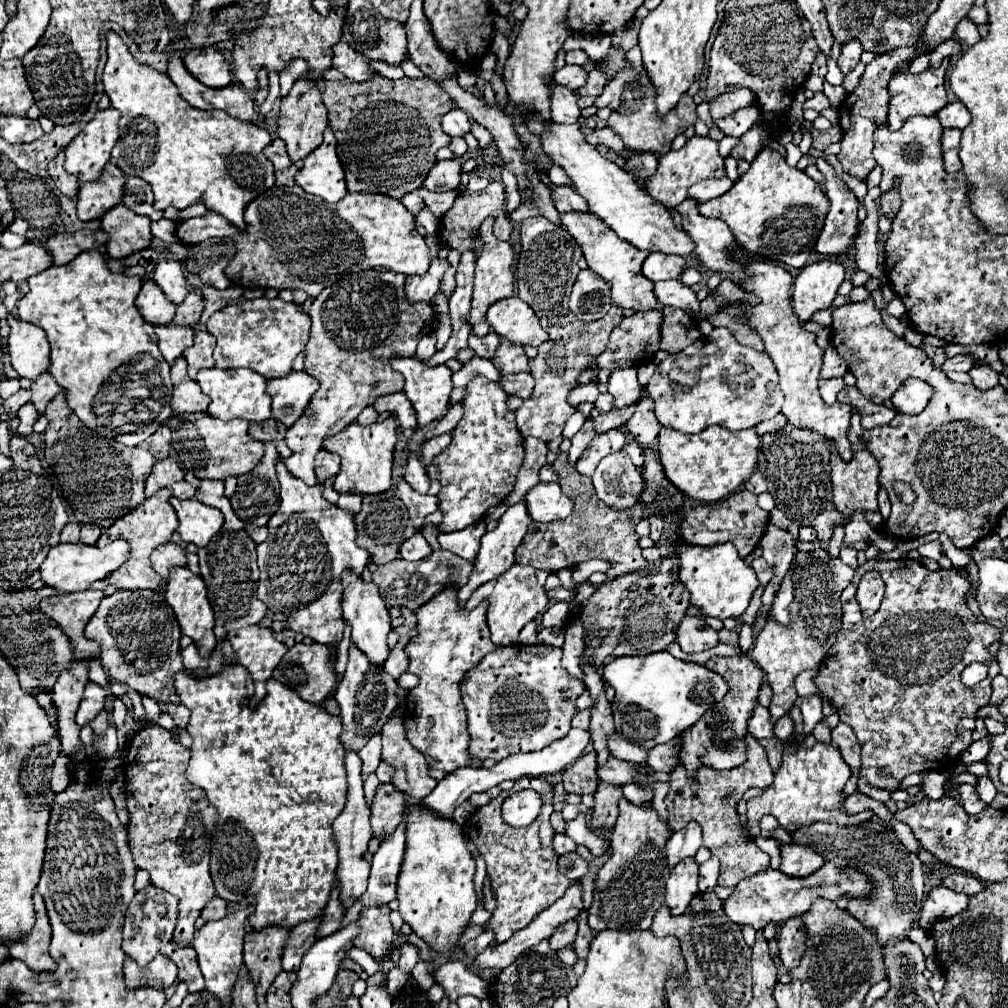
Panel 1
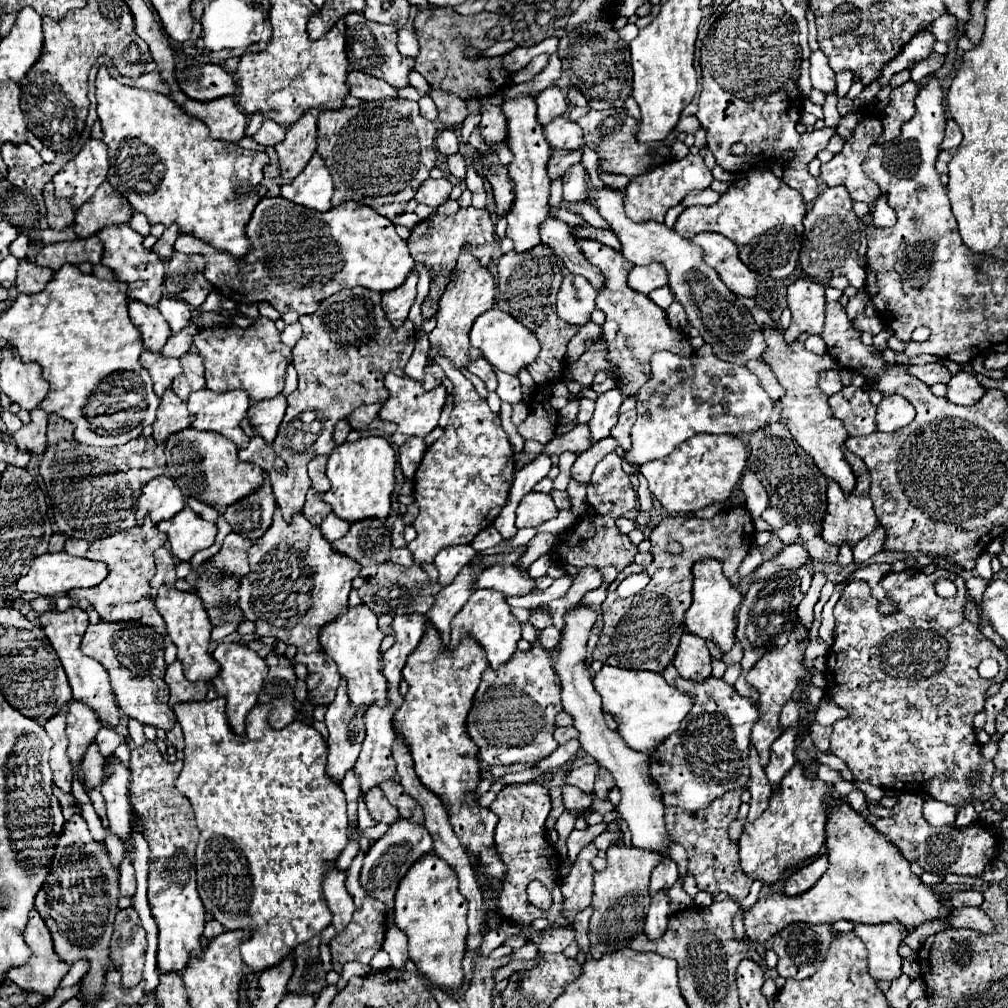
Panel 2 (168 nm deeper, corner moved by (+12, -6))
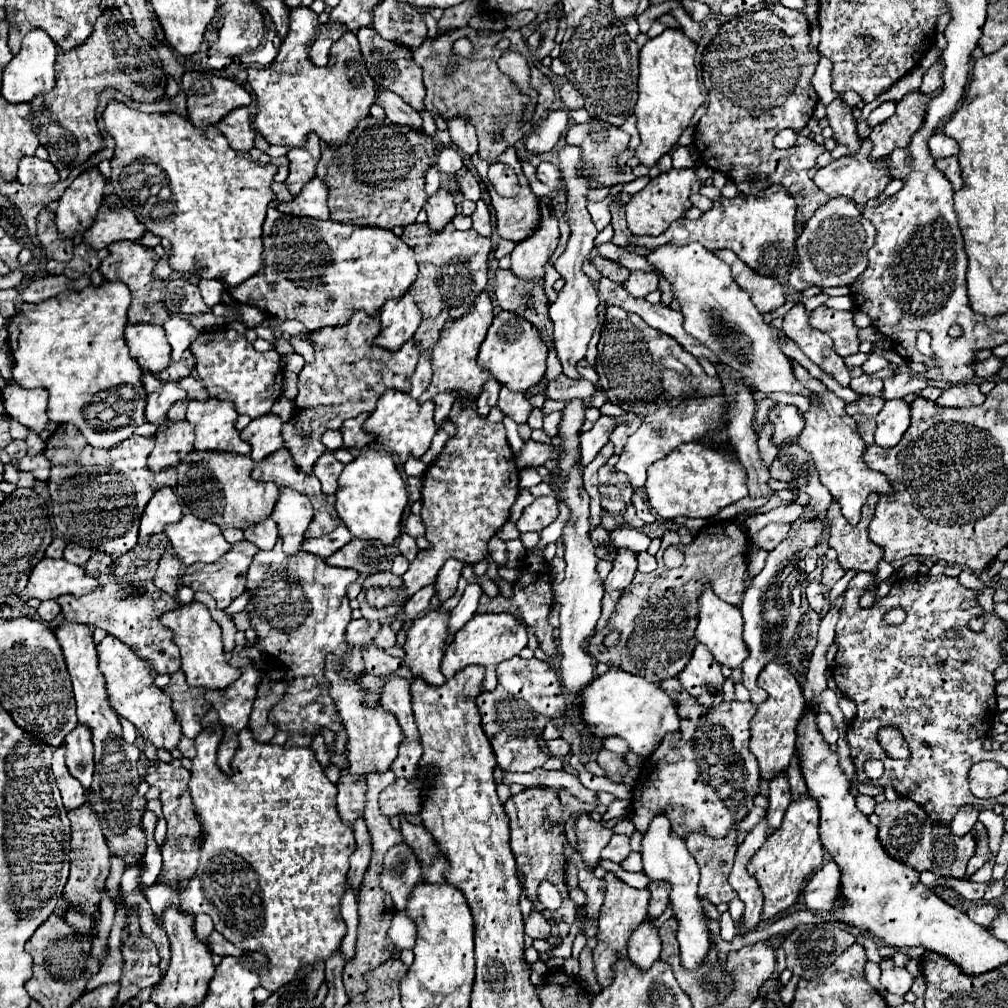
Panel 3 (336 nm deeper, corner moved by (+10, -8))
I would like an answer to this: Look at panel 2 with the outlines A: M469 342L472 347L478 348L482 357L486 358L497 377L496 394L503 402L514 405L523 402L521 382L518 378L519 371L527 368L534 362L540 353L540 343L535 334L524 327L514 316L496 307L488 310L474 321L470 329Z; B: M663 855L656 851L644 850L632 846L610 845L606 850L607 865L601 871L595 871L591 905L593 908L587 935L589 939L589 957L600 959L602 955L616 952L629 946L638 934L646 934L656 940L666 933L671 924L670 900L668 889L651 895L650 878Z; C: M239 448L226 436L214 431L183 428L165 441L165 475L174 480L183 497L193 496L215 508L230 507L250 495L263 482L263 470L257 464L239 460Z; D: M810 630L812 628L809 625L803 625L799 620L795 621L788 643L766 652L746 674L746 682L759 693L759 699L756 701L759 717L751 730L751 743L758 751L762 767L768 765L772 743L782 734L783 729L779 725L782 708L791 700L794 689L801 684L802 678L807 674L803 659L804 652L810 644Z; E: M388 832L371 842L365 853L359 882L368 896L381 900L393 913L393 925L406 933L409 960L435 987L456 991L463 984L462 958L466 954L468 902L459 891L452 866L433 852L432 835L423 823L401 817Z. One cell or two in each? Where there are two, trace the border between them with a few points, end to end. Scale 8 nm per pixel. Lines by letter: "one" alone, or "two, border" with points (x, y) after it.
A: two, border (493, 368), (496, 367), (501, 371), (516, 375)
B: two, border (652, 895), (642, 924), (643, 932)
C: one
D: one
E: two, border (432, 851), (418, 858), (400, 879), (393, 896), (392, 911)

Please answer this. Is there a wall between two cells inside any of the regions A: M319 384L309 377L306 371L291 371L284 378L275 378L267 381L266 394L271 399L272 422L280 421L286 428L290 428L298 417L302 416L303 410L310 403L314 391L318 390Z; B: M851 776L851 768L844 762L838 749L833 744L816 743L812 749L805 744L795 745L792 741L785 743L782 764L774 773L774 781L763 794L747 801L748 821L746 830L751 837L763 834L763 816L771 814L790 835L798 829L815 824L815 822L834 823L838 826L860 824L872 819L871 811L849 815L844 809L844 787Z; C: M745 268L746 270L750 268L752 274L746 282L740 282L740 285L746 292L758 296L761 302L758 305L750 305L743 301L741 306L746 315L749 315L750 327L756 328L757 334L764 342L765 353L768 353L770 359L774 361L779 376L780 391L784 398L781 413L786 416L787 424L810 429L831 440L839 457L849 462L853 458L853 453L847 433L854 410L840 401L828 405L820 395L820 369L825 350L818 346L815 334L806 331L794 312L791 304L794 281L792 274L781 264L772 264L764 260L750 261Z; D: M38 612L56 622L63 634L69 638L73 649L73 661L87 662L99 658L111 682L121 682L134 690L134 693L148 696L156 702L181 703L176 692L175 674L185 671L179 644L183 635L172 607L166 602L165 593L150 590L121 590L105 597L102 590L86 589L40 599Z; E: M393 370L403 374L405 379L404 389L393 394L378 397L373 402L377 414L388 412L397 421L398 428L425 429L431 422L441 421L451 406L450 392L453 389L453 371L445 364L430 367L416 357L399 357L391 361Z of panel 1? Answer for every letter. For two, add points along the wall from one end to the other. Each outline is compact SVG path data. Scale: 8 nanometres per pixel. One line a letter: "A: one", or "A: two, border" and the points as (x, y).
A: one
B: one
C: one
D: two, border (105, 597), (99, 602), (98, 607), (84, 629), (84, 634), (99, 645), (99, 658)
E: two, border (403, 391), (403, 394), (414, 410), (417, 428)

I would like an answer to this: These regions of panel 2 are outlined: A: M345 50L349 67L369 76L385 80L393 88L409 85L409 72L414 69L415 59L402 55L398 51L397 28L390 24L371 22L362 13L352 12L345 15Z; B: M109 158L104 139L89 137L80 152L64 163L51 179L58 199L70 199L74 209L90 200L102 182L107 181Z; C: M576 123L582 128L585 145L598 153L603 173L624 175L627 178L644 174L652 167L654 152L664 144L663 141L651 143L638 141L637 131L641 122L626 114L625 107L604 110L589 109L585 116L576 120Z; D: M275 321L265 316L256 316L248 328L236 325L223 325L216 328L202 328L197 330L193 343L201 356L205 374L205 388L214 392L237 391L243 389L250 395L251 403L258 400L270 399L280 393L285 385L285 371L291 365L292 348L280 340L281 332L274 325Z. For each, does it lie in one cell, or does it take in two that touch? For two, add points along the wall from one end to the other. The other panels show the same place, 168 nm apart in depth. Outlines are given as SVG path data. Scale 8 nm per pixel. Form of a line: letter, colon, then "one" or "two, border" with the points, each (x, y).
A: one
B: one
C: one
D: one

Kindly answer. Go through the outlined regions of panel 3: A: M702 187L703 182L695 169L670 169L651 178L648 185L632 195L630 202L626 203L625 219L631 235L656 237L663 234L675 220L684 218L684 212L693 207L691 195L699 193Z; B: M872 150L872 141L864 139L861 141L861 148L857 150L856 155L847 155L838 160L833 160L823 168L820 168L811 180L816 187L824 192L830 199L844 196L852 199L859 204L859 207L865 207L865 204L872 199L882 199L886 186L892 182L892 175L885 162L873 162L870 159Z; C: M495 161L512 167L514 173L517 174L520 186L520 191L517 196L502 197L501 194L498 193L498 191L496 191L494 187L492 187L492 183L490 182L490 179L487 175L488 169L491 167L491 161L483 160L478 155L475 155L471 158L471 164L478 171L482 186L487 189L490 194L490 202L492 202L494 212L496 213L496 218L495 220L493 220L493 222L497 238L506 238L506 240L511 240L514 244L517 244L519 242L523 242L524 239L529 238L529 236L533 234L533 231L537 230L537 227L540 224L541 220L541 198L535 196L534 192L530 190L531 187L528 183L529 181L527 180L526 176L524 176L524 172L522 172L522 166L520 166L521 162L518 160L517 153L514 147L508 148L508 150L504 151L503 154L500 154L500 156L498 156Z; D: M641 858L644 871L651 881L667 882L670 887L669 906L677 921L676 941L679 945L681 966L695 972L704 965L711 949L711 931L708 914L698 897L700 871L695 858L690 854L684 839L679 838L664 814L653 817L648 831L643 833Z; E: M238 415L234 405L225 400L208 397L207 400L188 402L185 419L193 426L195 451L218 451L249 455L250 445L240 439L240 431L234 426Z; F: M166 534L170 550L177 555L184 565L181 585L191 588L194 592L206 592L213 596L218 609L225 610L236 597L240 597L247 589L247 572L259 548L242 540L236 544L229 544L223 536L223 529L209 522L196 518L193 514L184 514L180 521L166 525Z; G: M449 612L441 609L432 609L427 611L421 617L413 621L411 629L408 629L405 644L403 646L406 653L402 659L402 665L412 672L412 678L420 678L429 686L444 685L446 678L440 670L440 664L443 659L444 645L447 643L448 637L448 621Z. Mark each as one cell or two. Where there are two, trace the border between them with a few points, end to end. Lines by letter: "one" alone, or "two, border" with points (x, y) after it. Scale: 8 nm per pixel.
A: one
B: one
C: one
D: one
E: one
F: two, border (233, 544), (216, 561), (196, 562), (184, 567)
G: one

